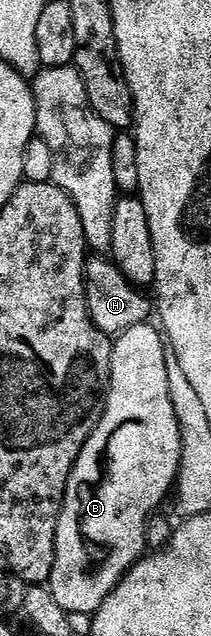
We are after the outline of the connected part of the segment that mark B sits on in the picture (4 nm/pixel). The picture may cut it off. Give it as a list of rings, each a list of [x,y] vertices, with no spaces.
[[[155,323],[130,326],[115,337],[108,398],[98,426],[90,434],[66,486],[62,514],[56,531],[54,570],[46,587],[69,614],[91,617],[110,598],[120,579],[146,552],[146,526],[156,508],[176,487],[182,462],[182,434],[170,398],[166,374],[166,340]]]

